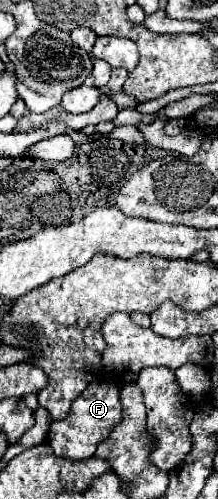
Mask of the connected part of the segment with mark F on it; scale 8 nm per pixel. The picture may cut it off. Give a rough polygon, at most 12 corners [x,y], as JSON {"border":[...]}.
{"border":[[105,375],[51,425],[51,449],[79,461],[119,423],[119,385]]}

